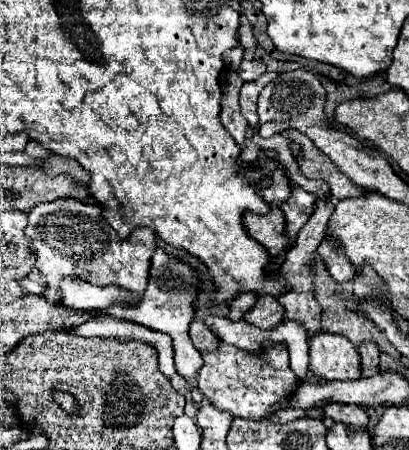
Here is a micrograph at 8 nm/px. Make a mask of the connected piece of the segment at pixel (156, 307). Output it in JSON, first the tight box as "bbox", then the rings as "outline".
{"bbox":[96,248,203,379],"outline":[[[157,248],[153,260],[151,260],[151,276],[149,276],[149,288],[141,300],[139,306],[133,308],[110,306],[104,310],[97,311],[96,317],[109,314],[117,320],[129,320],[135,324],[141,324],[155,332],[165,332],[173,338],[173,350],[175,350],[176,371],[185,379],[196,377],[198,370],[203,366],[202,355],[195,350],[191,338],[189,338],[189,324],[193,320],[195,308],[195,296],[199,294],[199,282],[191,266],[179,262],[177,258],[167,256],[161,248]]]}

